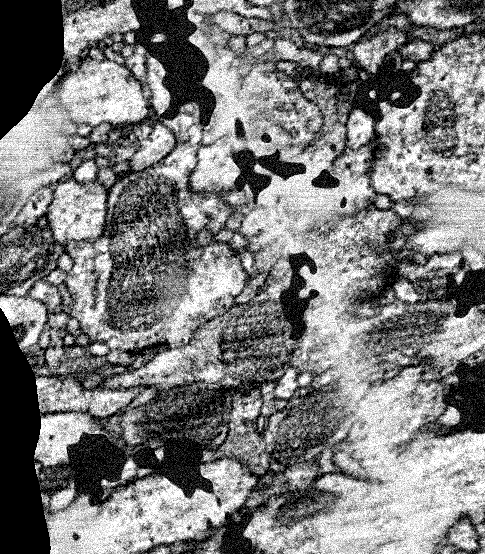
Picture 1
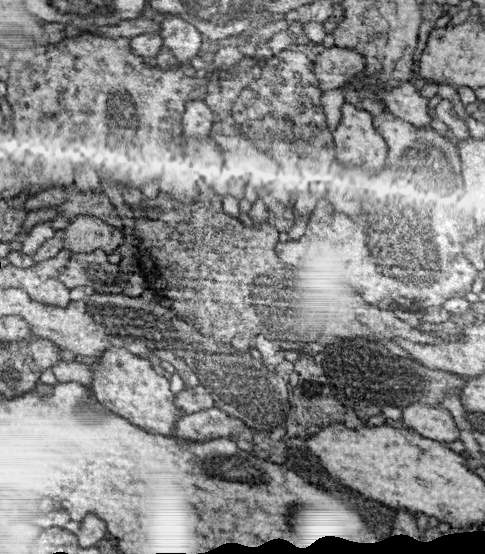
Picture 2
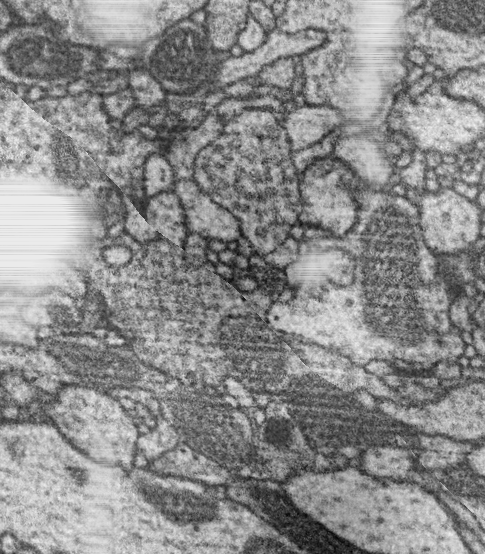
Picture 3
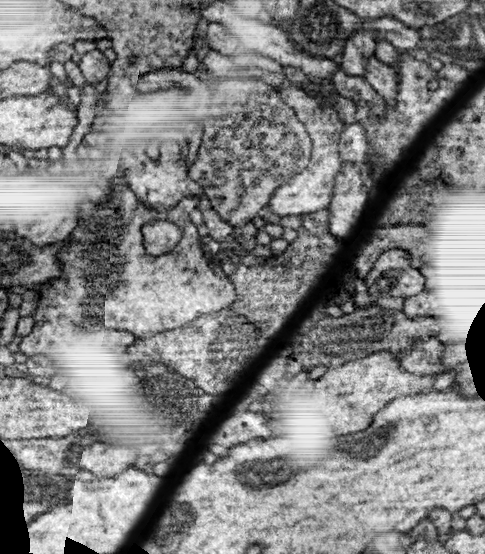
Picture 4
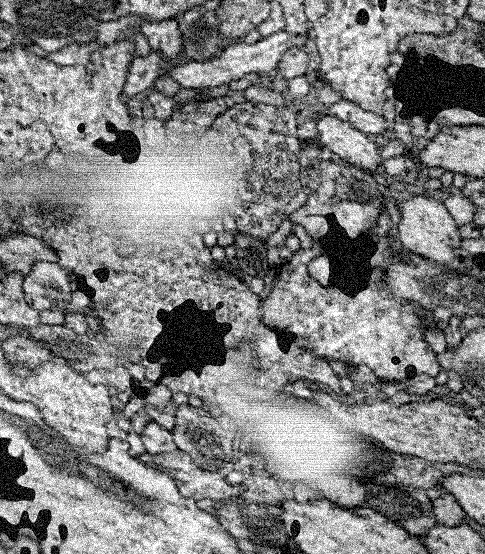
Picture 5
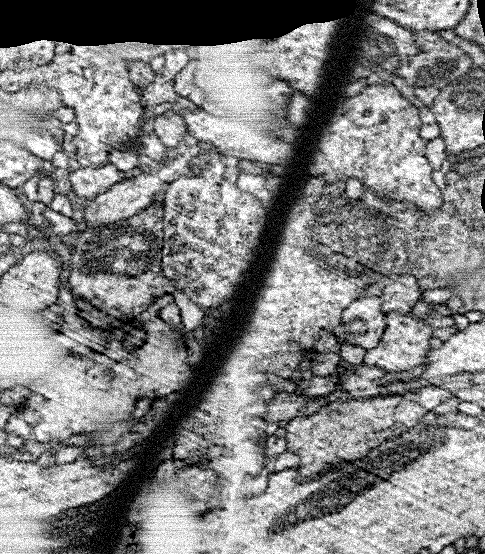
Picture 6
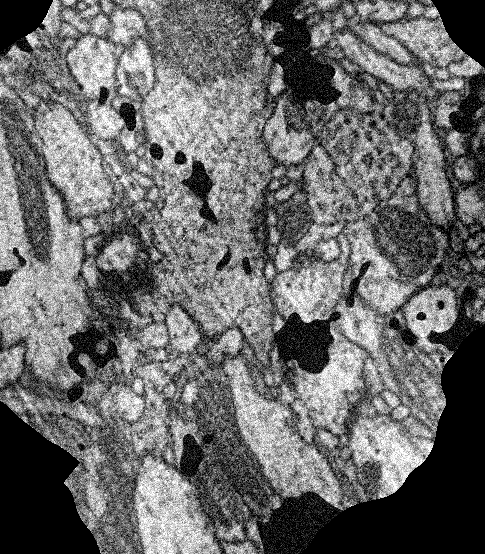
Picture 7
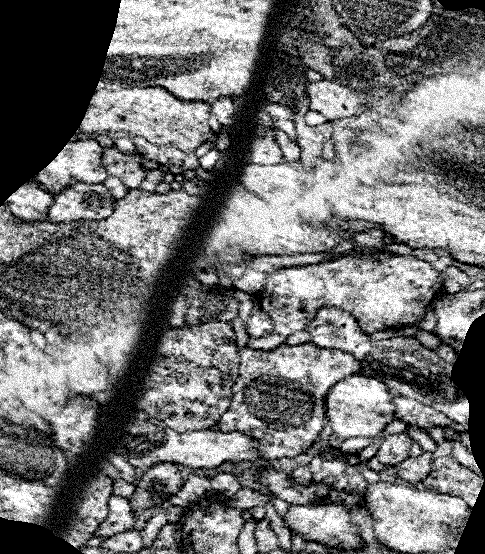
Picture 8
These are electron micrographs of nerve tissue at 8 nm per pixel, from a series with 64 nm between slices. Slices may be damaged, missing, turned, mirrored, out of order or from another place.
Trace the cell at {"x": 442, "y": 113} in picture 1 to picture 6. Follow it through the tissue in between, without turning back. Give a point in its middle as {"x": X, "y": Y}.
{"x": 374, "y": 138}

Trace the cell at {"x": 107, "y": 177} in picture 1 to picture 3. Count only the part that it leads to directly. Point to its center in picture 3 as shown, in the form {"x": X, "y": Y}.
{"x": 412, "y": 175}

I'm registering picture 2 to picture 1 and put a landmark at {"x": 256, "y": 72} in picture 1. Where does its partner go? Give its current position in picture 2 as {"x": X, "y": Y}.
{"x": 298, "y": 61}

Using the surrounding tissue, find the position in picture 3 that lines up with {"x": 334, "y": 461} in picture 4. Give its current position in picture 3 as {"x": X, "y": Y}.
{"x": 112, "y": 487}

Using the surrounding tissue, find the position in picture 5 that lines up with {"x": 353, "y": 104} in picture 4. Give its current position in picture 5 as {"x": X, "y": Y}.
{"x": 161, "y": 105}

